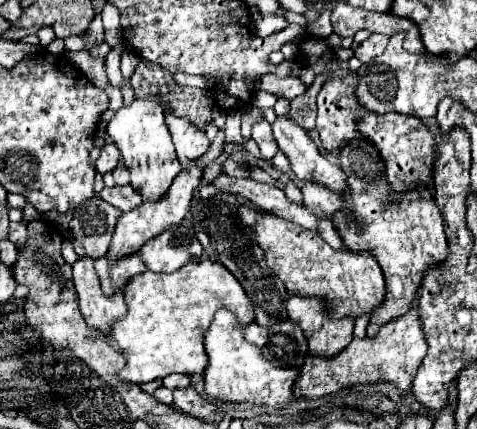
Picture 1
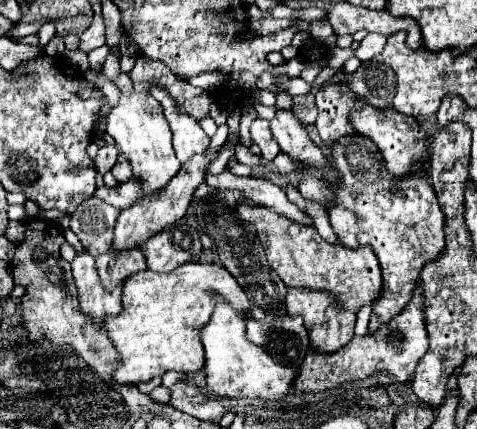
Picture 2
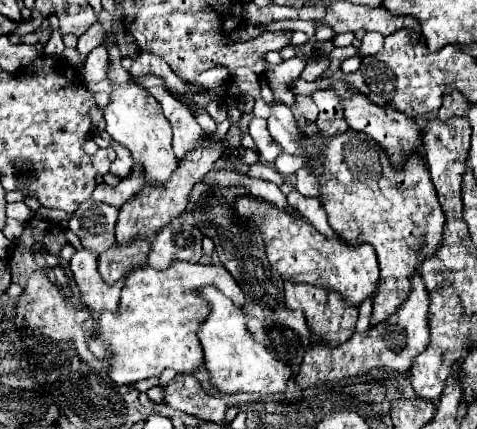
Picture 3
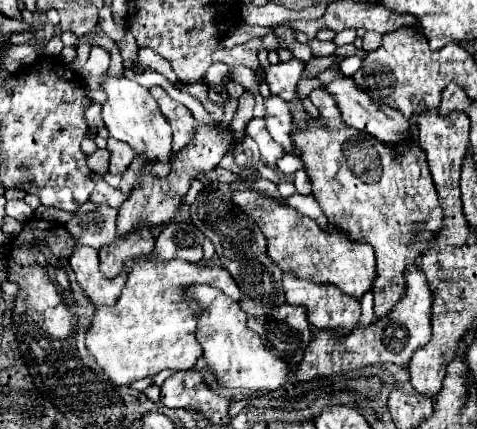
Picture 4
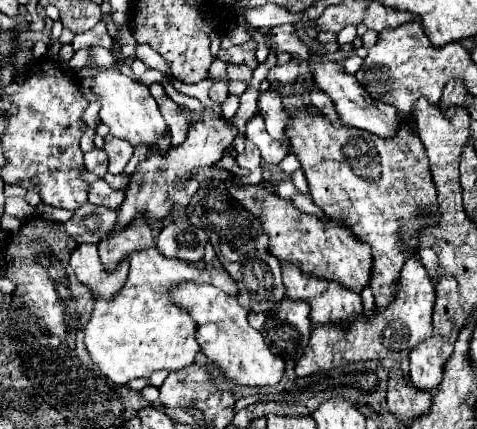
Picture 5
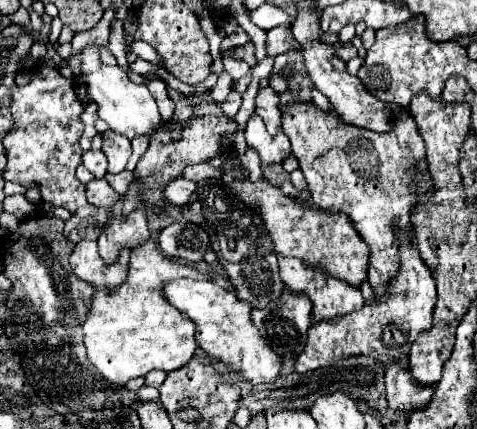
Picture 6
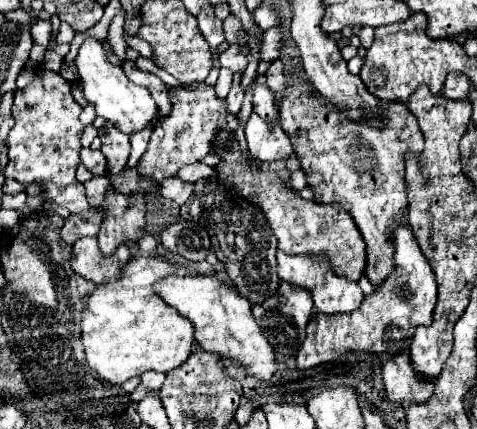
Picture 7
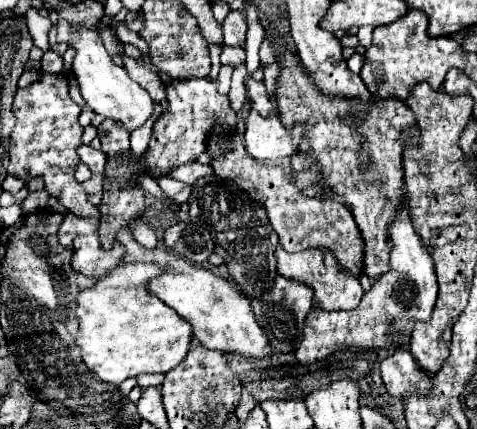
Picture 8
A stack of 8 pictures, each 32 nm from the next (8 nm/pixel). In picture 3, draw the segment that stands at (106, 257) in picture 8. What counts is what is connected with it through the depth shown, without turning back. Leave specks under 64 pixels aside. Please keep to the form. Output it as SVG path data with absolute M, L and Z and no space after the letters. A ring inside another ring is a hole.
M82 248L74 254L74 258L70 262L70 268L72 268L74 280L80 288L80 300L92 312L94 318L102 310L114 312L118 308L124 278L118 280L114 286L108 286L98 274L96 256L88 248Z

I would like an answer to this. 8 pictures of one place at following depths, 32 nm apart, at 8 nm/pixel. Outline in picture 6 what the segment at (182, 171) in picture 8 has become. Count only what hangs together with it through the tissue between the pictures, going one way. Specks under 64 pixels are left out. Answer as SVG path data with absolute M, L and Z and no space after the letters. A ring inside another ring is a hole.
M198 164L198 166L192 166L192 168L186 168L184 174L182 174L186 180L206 180L206 178L220 178L222 176L222 170L220 168L214 168L210 164Z

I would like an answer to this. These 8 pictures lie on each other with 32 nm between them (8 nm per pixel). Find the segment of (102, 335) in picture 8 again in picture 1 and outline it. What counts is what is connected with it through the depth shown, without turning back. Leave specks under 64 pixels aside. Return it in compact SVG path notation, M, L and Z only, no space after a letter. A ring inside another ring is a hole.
M198 260L182 266L170 274L144 272L134 276L124 300L128 304L128 316L112 326L112 340L118 342L126 358L126 368L120 372L128 382L152 382L166 378L168 374L202 374L208 366L204 350L204 332L210 328L216 310L228 308L234 312L240 330L254 324L252 302L246 296L240 282L216 260Z

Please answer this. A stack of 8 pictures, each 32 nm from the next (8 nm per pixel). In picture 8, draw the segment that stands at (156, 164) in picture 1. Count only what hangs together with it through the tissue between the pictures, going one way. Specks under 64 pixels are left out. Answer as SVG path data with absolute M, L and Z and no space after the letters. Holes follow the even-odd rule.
M72 28L72 40L68 42L76 48L76 58L72 62L72 70L80 84L80 92L86 104L100 116L112 118L120 122L128 132L140 128L154 112L154 100L150 94L136 82L132 82L124 70L124 66L116 66L108 56L100 36L92 28Z

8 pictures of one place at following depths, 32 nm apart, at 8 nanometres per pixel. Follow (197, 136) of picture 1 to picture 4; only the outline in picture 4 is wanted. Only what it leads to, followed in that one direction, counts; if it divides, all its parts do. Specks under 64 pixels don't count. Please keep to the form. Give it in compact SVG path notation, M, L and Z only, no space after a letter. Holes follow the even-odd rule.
M154 86L149 91L153 94L154 99L158 100L158 104L160 104L162 112L164 112L166 120L170 122L170 126L174 130L172 148L176 152L182 152L192 142L192 136L196 134L198 122L194 120L194 116L190 114L190 110L186 106L174 102L162 87Z

